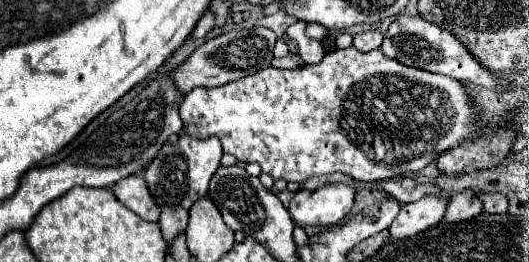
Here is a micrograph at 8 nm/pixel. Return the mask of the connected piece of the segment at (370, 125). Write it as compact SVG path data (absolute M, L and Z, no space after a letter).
M353 46L327 52L319 64L305 64L293 70L269 66L267 70L217 88L195 88L185 94L179 110L183 128L191 136L207 138L215 134L221 138L223 152L233 154L245 164L259 162L263 172L275 180L285 178L287 182L299 184L315 174L331 172L341 172L363 182L417 172L437 160L439 154L465 140L473 140L485 130L471 94L455 78L405 66L381 50L359 52Z

